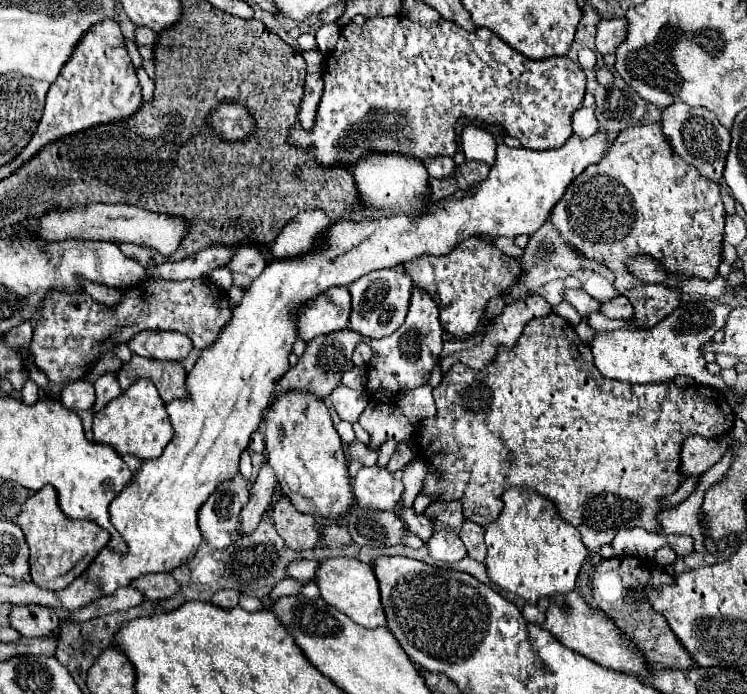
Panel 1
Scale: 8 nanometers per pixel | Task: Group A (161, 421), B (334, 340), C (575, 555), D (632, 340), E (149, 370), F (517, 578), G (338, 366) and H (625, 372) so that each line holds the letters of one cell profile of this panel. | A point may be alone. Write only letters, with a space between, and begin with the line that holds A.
A
B G
C F
D H
E

